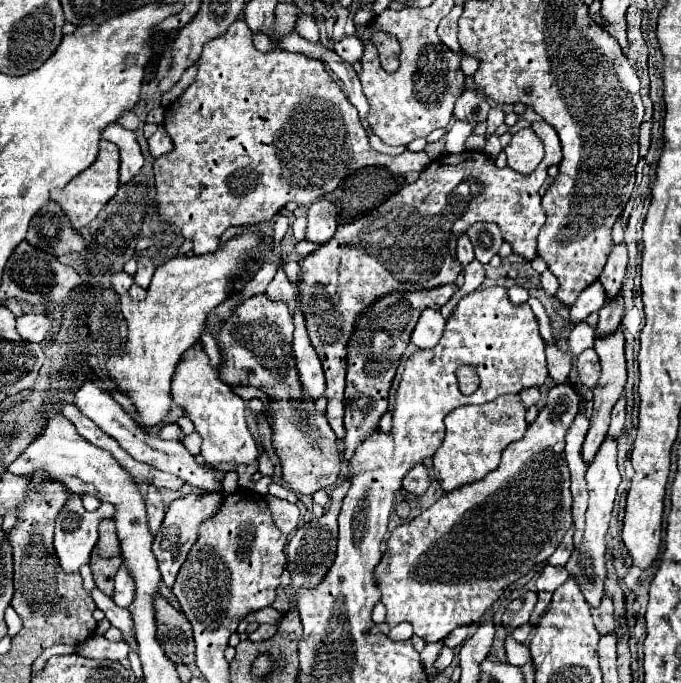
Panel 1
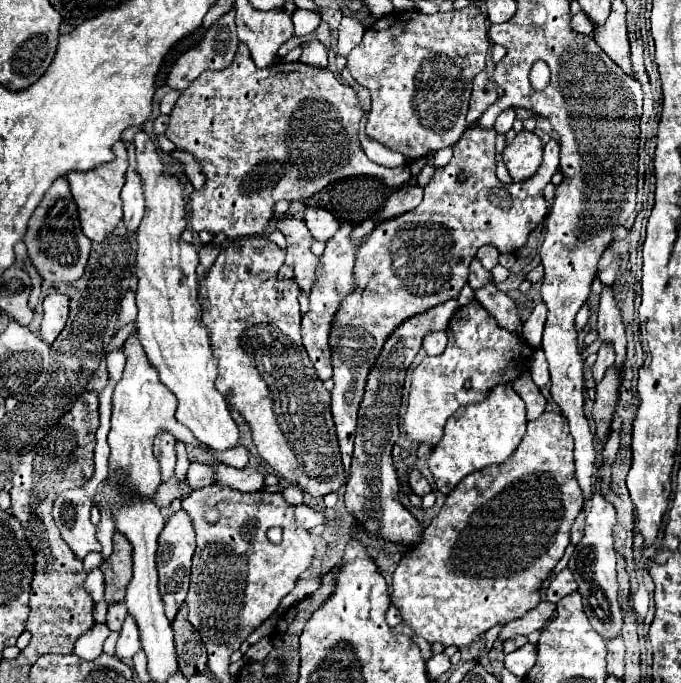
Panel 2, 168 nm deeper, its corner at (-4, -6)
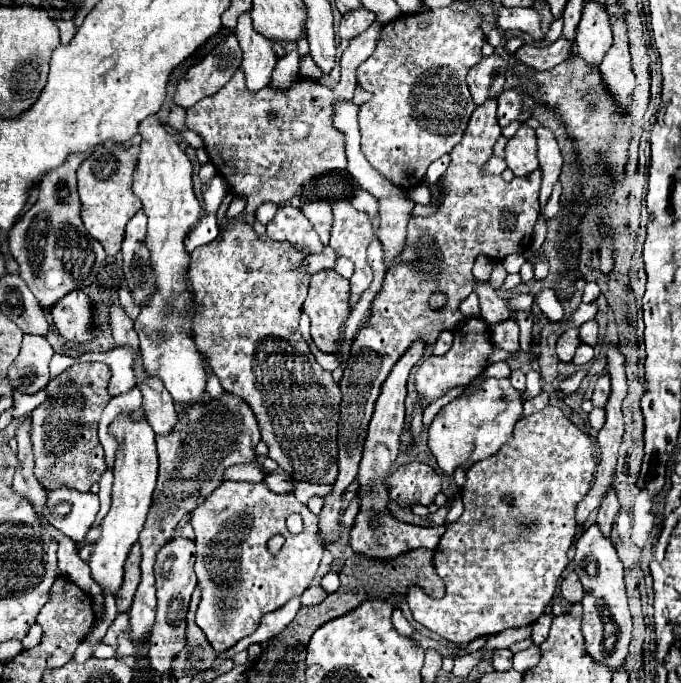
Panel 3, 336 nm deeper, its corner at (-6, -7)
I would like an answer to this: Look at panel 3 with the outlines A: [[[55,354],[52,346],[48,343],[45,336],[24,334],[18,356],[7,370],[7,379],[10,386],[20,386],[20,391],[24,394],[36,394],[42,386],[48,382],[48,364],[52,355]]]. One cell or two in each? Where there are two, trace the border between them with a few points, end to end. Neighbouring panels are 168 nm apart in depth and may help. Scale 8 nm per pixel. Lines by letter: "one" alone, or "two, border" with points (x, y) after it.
A: one

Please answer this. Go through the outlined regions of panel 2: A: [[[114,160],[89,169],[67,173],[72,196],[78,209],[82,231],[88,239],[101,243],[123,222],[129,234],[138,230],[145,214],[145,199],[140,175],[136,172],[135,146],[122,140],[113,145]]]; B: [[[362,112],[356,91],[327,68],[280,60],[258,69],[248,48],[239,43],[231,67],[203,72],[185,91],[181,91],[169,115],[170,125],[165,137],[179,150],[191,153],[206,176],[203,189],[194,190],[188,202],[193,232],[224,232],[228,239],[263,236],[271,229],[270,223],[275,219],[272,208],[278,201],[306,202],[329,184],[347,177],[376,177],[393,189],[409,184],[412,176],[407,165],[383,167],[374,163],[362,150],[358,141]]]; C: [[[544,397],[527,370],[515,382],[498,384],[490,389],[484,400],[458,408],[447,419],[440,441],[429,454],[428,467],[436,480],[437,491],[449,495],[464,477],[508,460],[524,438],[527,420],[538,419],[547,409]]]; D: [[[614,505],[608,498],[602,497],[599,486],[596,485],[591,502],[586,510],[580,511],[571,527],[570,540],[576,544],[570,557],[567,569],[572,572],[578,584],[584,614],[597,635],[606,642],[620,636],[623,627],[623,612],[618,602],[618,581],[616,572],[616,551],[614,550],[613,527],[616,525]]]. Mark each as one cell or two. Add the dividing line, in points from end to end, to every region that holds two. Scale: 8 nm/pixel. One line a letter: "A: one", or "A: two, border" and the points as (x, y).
A: two, border (125, 143), (128, 167), (125, 174), (125, 182), (120, 191), (122, 201), (121, 221)
B: one
C: two, border (511, 383), (513, 390), (524, 403), (525, 417), (527, 419)
D: two, border (586, 510), (583, 534), (577, 544)

